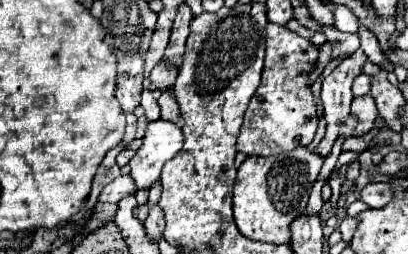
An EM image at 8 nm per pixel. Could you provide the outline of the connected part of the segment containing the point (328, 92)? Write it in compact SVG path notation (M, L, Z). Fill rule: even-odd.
M359 49L357 53L345 57L325 79L323 79L323 87L321 87L321 101L325 107L325 119L327 119L327 133L323 137L323 141L317 147L317 153L321 157L327 157L331 153L331 147L337 139L337 121L347 117L349 105L353 101L353 91L351 91L351 83L353 79L361 73L363 61L365 61L365 53Z

